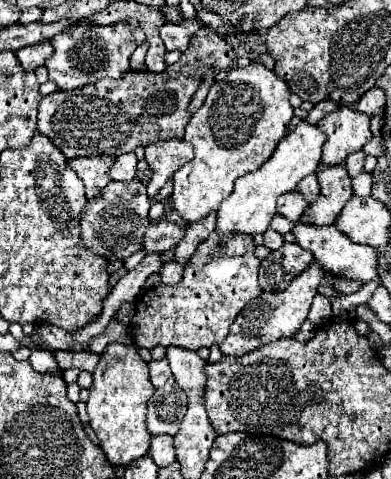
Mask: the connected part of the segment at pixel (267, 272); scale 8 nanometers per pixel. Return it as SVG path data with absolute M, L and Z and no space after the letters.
M284 242L282 248L270 252L260 262L260 288L284 290L312 260L314 256L296 242Z

